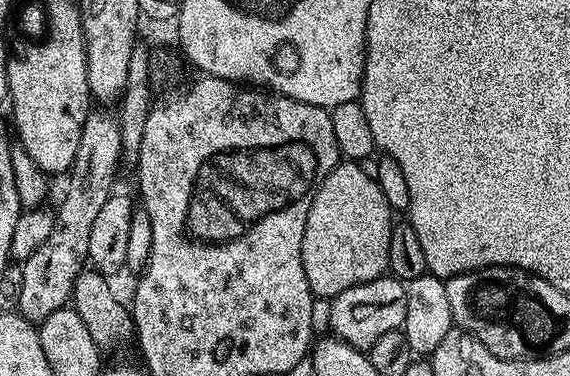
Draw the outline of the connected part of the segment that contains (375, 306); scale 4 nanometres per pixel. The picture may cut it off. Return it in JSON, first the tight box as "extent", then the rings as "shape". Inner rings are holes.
{"extent":[329,276,408,352],"shape":[[[383,276],[340,292],[329,306],[330,326],[334,329],[331,331],[345,340],[349,346],[366,352],[372,344],[376,344],[376,340],[380,340],[380,336],[384,336],[384,332],[401,330],[404,316],[408,312],[406,283],[393,276]]]}

